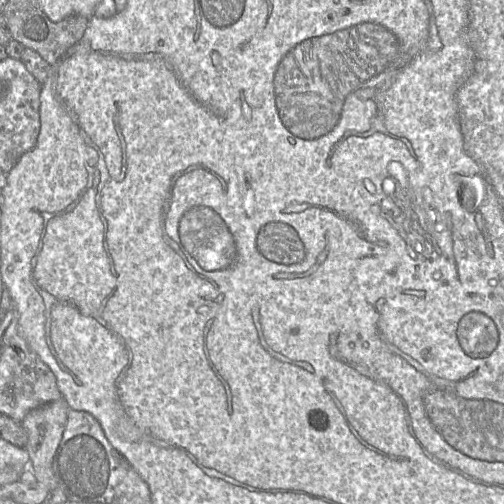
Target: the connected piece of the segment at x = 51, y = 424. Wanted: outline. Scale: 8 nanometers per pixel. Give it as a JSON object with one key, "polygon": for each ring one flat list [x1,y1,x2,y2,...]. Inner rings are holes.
{"polygon":[[61,397,58,400,31,410,21,422,28,435,25,449,30,457,31,471,34,473,37,482,43,484,49,491,53,491,59,486,52,464,67,424,70,409,68,402]]}

